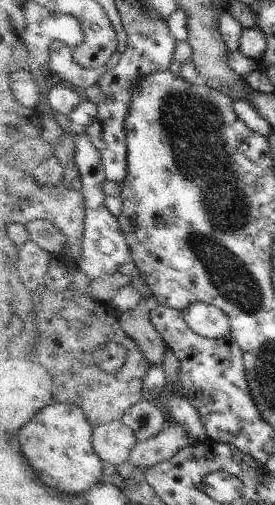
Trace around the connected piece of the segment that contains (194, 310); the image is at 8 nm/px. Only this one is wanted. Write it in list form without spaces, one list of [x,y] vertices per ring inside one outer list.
[[[196,302],[183,311],[187,322],[200,335],[220,339],[233,333],[231,315],[221,307],[206,302]]]

